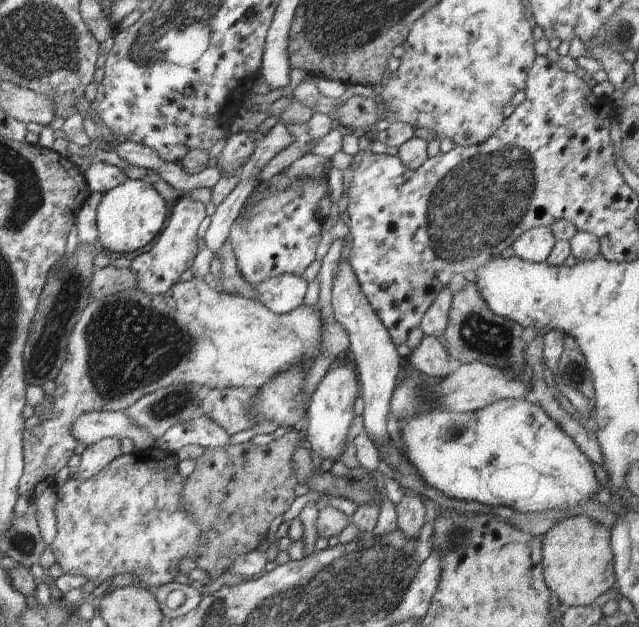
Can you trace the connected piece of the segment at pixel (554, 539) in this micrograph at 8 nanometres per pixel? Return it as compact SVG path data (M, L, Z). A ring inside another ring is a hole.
M566 516L545 533L541 548L545 584L564 607L589 606L602 593L616 586L611 531L598 520Z

